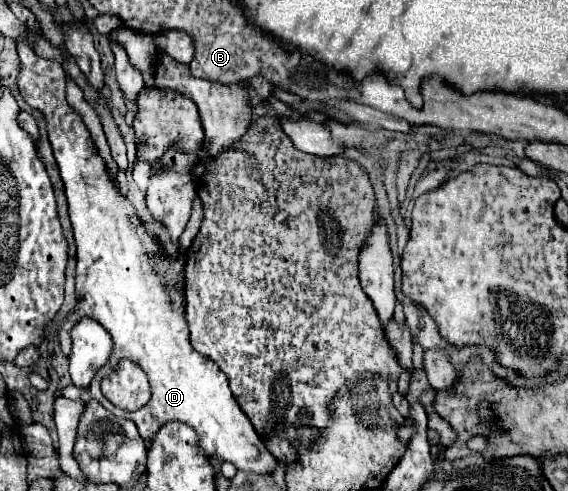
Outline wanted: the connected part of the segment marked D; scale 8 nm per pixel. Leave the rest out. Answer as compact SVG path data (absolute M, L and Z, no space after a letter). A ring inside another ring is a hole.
M18 36L16 38L16 50L20 58L20 74L18 74L18 90L22 98L26 100L28 106L40 110L46 120L46 130L48 130L48 140L54 152L54 158L58 162L58 170L64 182L64 192L68 200L68 212L70 212L70 222L74 228L74 238L76 238L76 308L66 316L60 328L60 348L66 356L70 356L72 344L70 344L70 330L80 318L92 318L98 324L104 326L106 332L110 332L114 346L112 346L112 356L108 362L96 372L96 376L90 382L90 398L98 400L106 410L110 410L114 416L120 418L130 418L136 426L144 442L148 444L152 440L152 434L170 420L186 422L192 426L200 438L200 446L206 450L208 456L218 456L224 462L232 462L238 470L250 470L256 474L268 474L276 468L276 458L266 450L266 444L258 436L258 432L252 428L252 422L248 416L240 410L236 398L232 396L228 388L226 374L206 356L196 352L190 344L190 332L188 324L184 318L184 266L186 258L184 254L170 254L166 252L156 238L146 232L140 216L136 214L134 206L128 202L128 198L120 192L120 186L116 180L110 178L106 162L100 158L88 128L82 122L82 116L66 102L66 74L62 66L56 60L42 58L34 52L32 42L28 36ZM130 358L136 362L150 380L152 386L152 398L146 406L142 406L136 412L126 412L110 404L102 392L100 392L100 380L104 374L110 374L112 368L122 360Z

